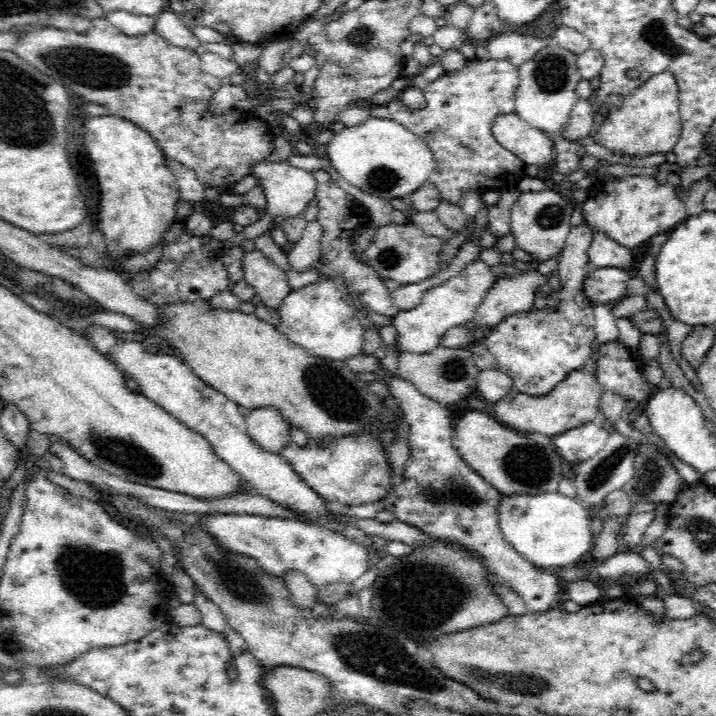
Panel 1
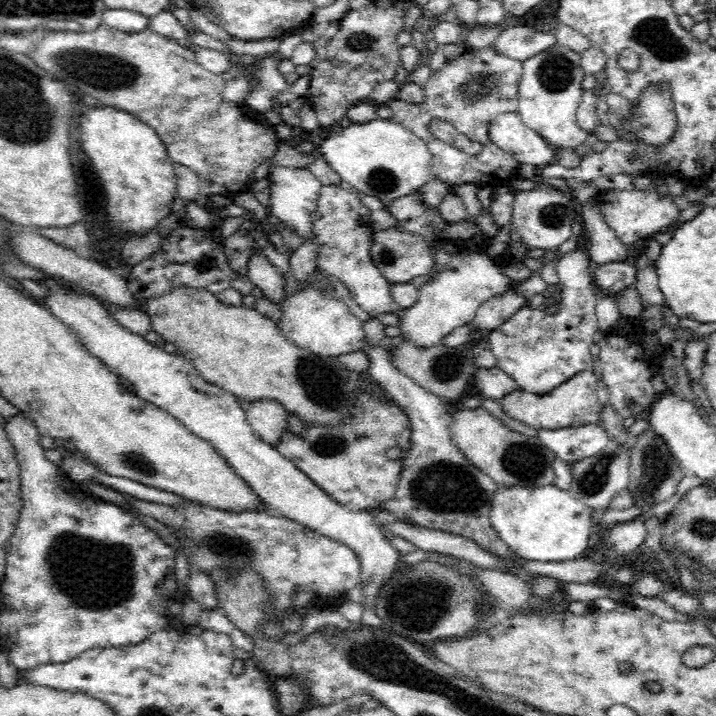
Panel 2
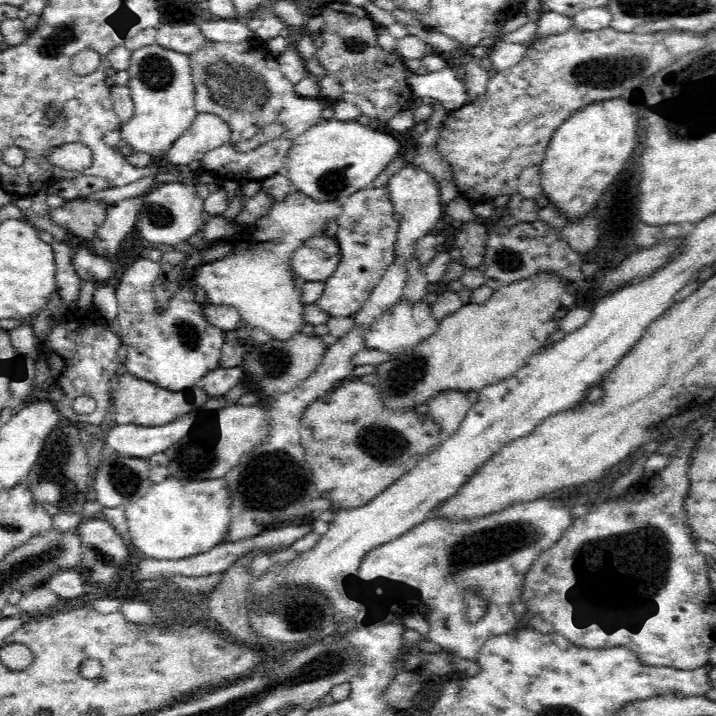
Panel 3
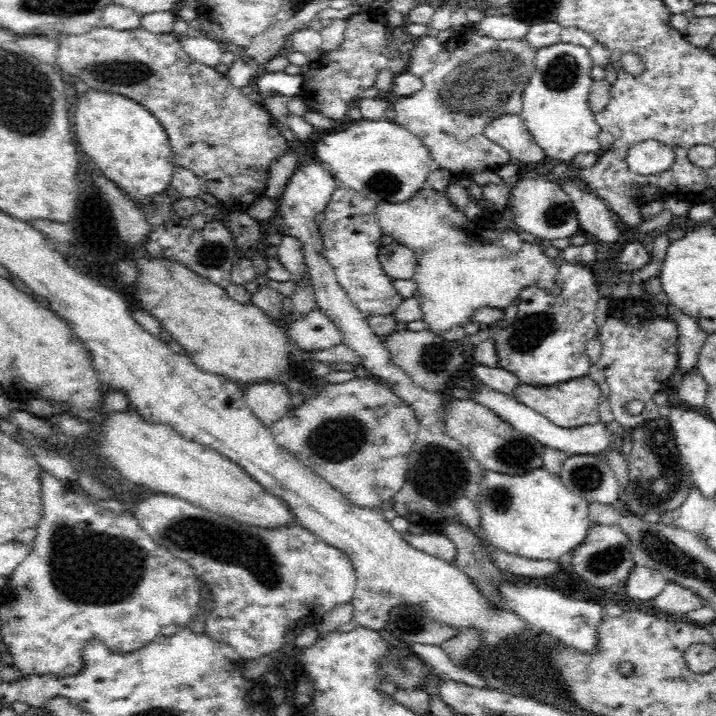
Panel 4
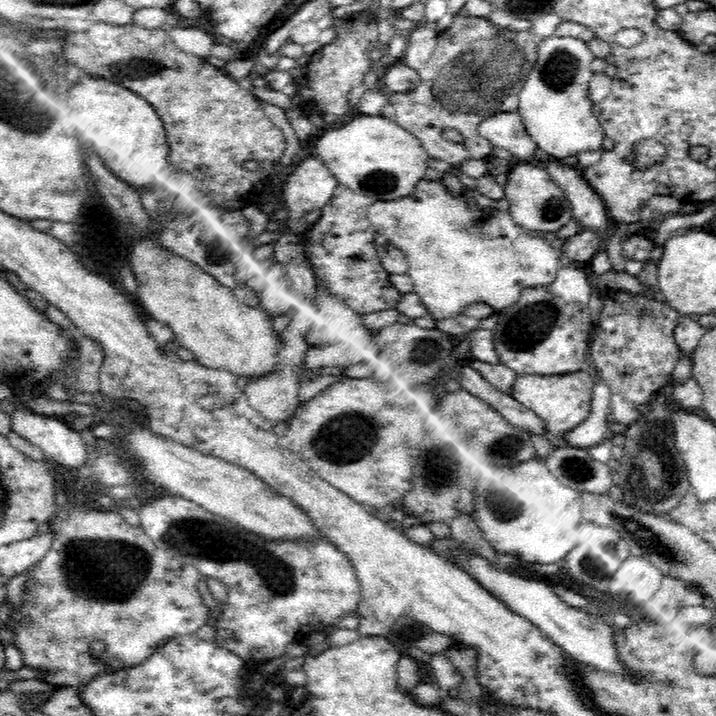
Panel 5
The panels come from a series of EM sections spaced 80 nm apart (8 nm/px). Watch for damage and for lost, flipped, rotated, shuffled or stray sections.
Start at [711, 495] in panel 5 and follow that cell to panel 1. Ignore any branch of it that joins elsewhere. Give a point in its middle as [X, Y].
[674, 414]

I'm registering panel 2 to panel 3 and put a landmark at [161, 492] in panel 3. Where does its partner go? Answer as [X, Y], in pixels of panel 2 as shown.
[554, 492]

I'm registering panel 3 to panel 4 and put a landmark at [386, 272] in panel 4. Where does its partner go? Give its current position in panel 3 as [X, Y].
[329, 272]

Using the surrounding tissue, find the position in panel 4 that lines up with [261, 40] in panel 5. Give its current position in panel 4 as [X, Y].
[265, 44]

